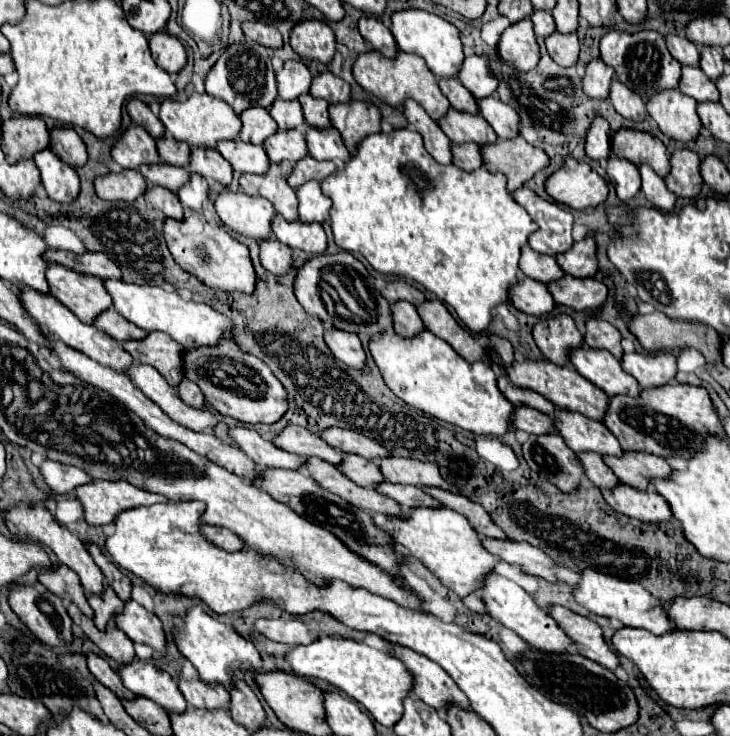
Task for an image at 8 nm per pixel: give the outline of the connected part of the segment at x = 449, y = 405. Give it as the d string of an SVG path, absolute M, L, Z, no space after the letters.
M431 331L401 339L399 335L379 335L369 343L369 351L381 369L389 389L415 409L453 423L475 435L505 437L513 429L515 407L497 387L497 377L487 363L467 363L455 349Z

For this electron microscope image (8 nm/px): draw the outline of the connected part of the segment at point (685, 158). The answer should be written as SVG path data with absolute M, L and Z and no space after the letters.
M689 149L675 151L671 155L671 171L665 177L669 191L683 199L695 199L701 193L703 179L701 179L701 159L697 153Z

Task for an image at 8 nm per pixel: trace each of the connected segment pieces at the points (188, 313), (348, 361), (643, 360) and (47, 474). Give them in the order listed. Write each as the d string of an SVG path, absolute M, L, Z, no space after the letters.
M105 279L103 283L113 297L113 309L117 313L121 313L127 321L135 323L145 331L163 331L171 335L185 349L199 345L217 345L217 341L227 335L227 329L231 329L231 321L225 315L213 311L205 303L183 301L175 291L165 291L151 285L125 283L121 279Z
M327 329L325 331L325 343L331 349L331 353L345 365L365 371L365 349L361 345L361 339L355 333L339 331L339 329Z
M625 353L623 369L633 375L641 387L661 387L673 383L677 375L677 359L671 353Z
M49 459L39 465L39 471L43 475L43 481L47 483L47 487L53 493L69 493L77 485L83 485L83 483L91 481L91 477L85 471L81 471L79 467L61 465L61 463L49 461Z

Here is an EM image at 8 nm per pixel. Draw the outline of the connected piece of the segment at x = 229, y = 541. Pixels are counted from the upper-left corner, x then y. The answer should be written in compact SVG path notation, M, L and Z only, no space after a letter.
M203 525L201 527L201 535L207 535L209 543L213 543L215 547L221 547L225 551L239 551L245 545L241 539L237 539L237 535L233 535L227 529L221 529L221 527Z

